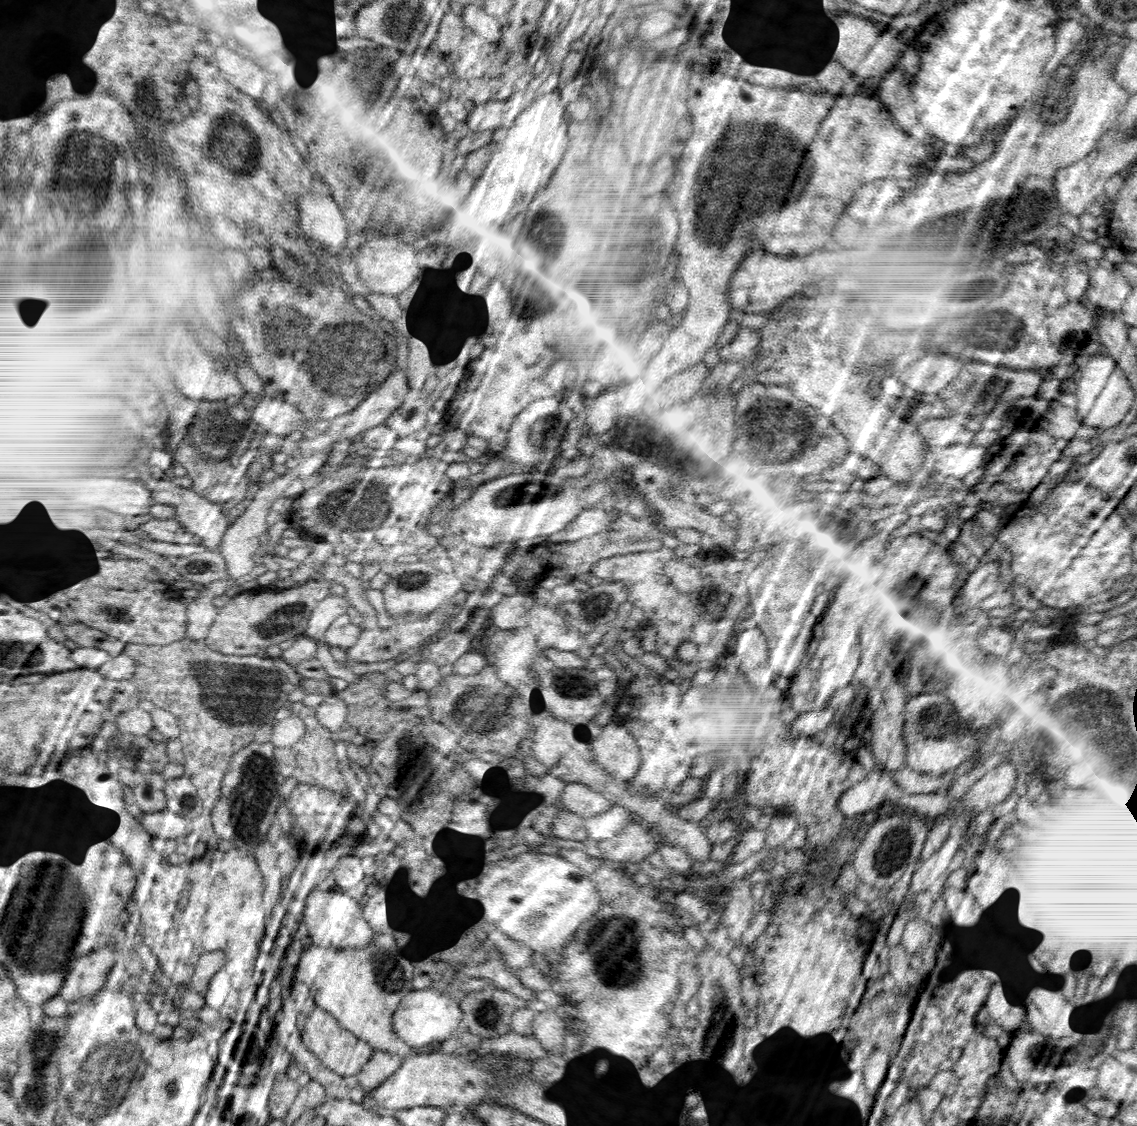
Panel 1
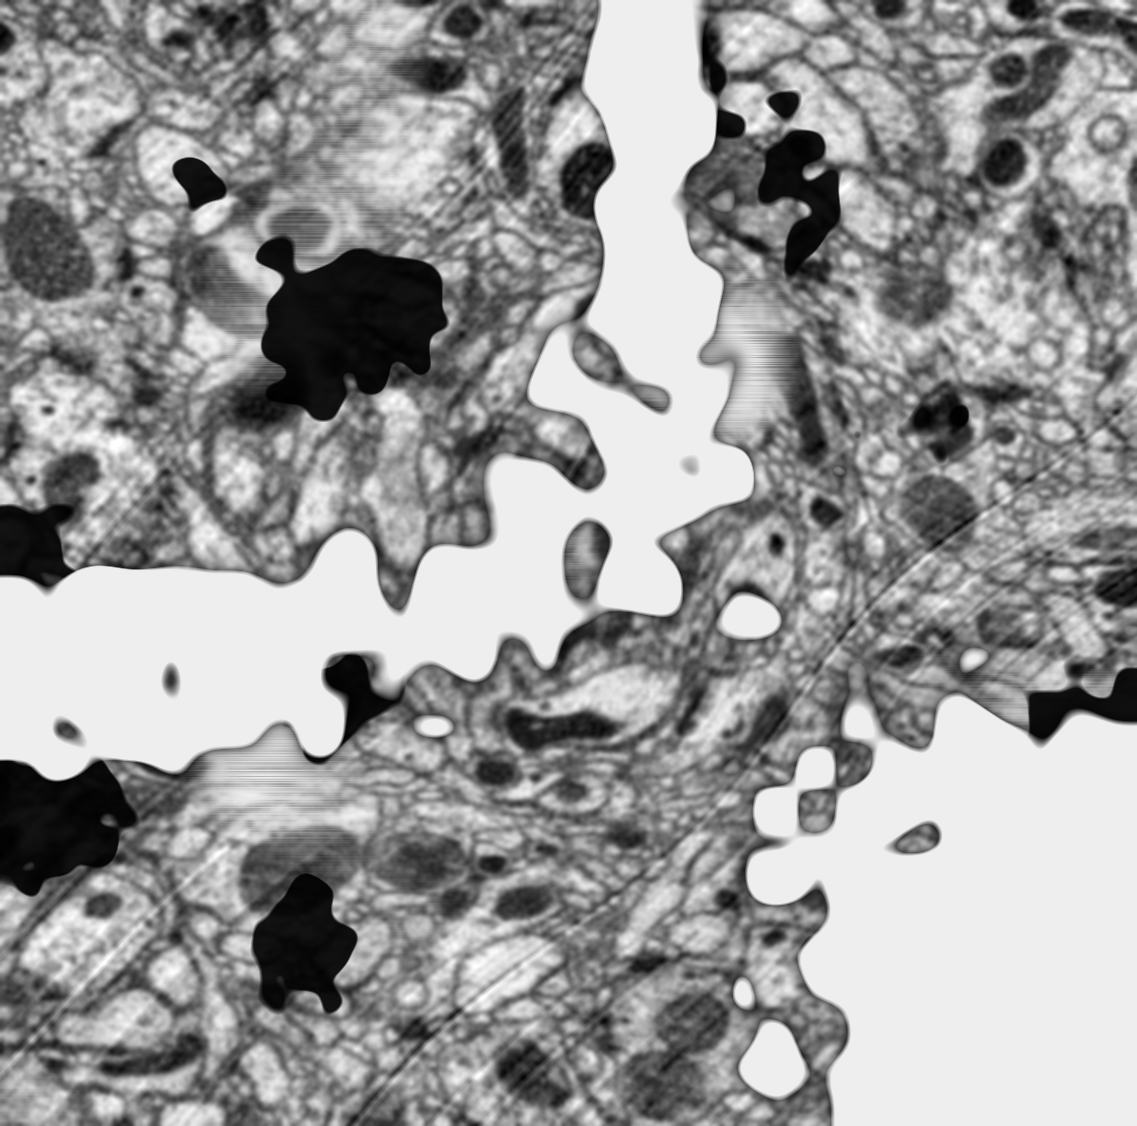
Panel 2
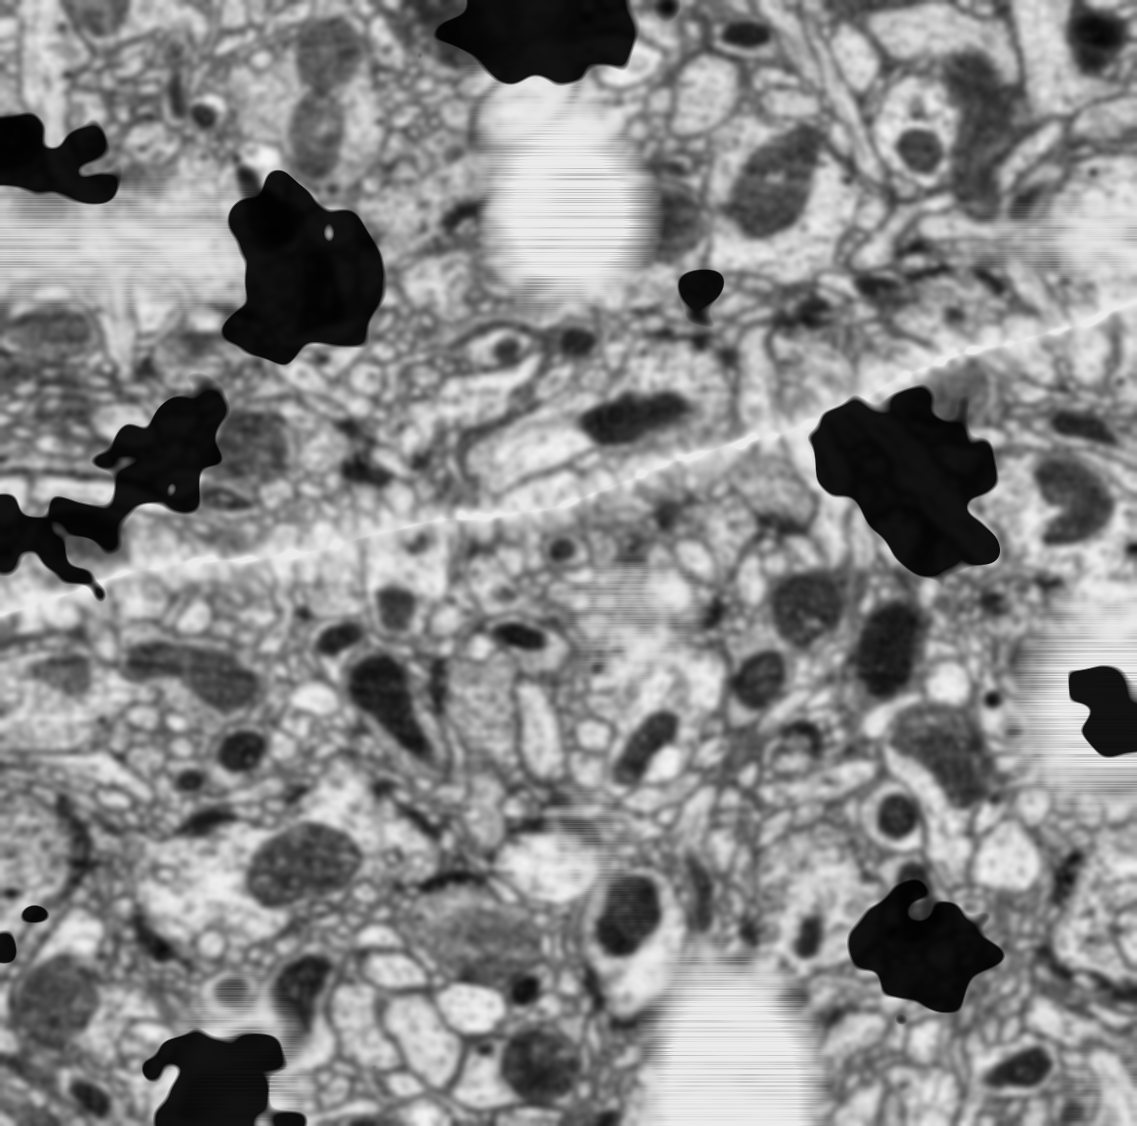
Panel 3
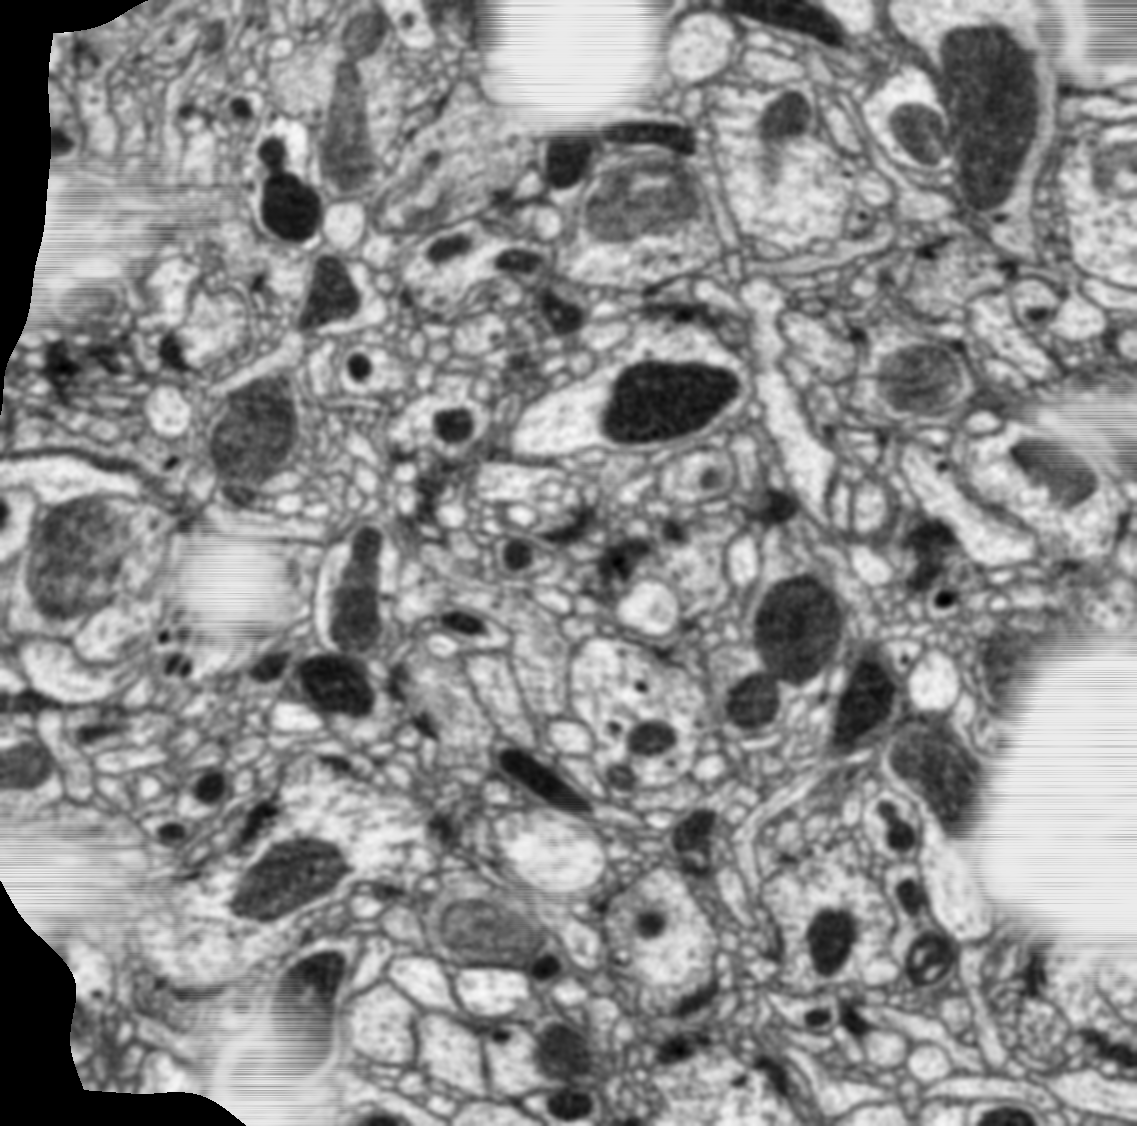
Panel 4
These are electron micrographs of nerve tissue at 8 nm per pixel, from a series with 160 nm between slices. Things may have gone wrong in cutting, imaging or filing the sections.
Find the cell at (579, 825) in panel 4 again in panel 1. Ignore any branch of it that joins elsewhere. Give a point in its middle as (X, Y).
(531, 898)

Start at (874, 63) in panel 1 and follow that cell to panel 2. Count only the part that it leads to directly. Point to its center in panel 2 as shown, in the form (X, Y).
(170, 971)

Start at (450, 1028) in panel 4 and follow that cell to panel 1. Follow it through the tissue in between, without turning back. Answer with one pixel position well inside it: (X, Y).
(364, 991)

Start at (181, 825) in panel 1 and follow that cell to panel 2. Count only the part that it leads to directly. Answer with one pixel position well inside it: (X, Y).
(1057, 431)

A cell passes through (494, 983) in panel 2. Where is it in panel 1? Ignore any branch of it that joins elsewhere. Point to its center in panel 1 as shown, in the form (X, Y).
(535, 145)

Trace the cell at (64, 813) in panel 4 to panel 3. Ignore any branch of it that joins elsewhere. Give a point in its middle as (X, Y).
(146, 761)

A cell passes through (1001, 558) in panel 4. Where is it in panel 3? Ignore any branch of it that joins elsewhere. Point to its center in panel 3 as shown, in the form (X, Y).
(808, 348)

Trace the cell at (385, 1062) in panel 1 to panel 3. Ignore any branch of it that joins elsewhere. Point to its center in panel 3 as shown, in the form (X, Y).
(401, 1085)

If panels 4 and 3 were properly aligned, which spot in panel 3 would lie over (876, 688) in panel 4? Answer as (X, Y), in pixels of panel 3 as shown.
(880, 667)

